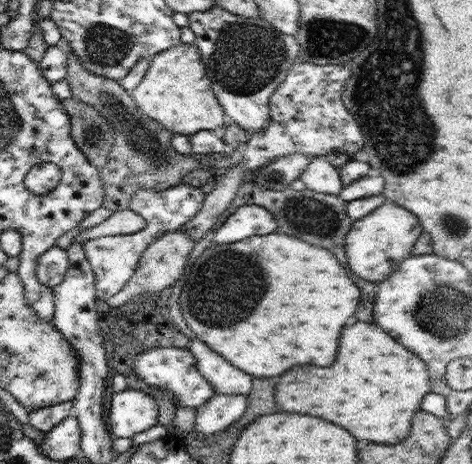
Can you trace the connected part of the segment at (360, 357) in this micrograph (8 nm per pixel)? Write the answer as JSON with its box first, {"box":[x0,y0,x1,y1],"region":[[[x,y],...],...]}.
{"box":[276,322,430,444],"region":[[[356,322],[342,330],[338,358],[330,368],[294,366],[276,386],[276,400],[286,412],[302,412],[342,424],[358,440],[396,444],[408,438],[412,416],[430,392],[428,368],[420,356],[400,346],[386,330]]]}

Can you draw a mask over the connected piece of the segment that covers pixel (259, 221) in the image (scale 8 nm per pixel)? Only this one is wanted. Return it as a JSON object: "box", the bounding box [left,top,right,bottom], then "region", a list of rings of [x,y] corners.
{"box":[214,204,276,244],"region":[[[256,204],[244,205],[238,207],[218,228],[214,240],[220,244],[232,244],[254,234],[270,234],[276,228],[276,220],[269,210]]]}

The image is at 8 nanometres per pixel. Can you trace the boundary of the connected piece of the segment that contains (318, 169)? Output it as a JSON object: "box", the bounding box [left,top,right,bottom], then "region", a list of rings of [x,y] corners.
{"box":[300,156,344,196],"region":[[[323,156],[312,157],[304,173],[300,175],[306,188],[310,190],[339,196],[344,188],[340,171]]]}

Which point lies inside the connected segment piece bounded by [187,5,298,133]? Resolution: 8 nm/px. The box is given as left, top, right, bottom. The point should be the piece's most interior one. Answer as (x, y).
(245, 58)

